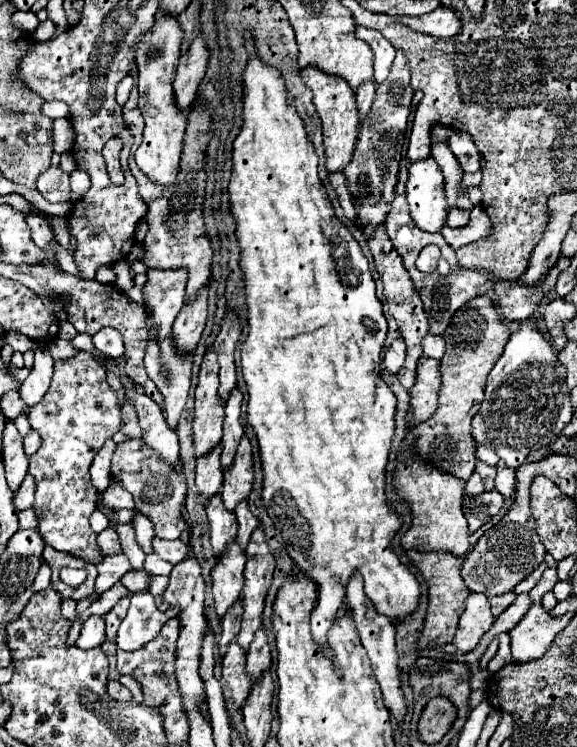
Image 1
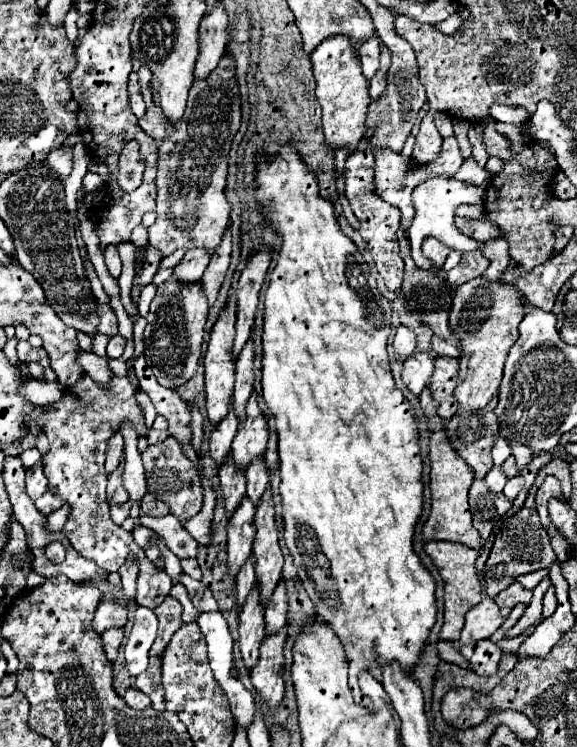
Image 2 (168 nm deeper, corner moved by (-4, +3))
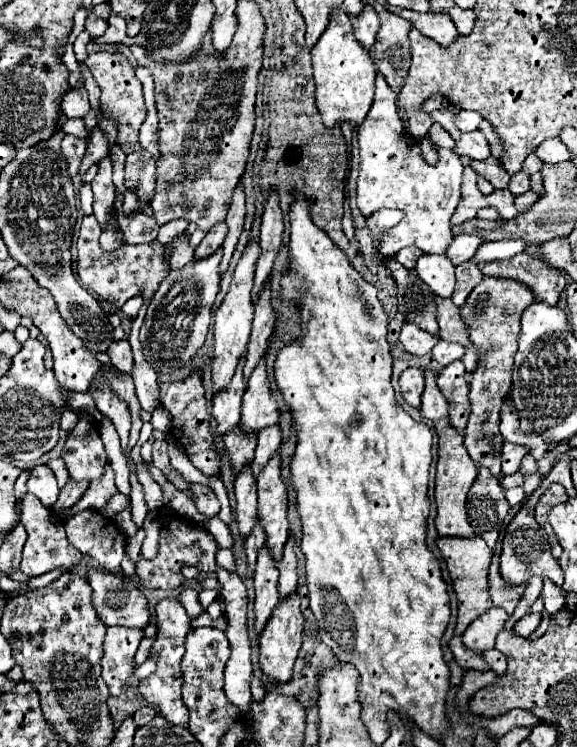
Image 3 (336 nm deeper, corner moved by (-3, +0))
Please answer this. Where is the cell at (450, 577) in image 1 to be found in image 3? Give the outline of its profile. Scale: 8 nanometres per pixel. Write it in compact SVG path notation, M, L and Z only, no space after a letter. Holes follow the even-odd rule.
M475 534L473 538L459 538L459 536L441 536L437 540L437 548L441 550L443 558L447 560L447 568L453 580L453 588L459 598L459 616L457 616L457 628L455 634L461 636L465 628L483 612L491 608L491 594L489 594L489 564L493 558L493 550L485 546L485 540Z

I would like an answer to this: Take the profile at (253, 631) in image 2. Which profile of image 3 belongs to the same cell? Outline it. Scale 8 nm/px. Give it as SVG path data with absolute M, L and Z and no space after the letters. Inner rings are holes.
M265 546L259 550L257 568L255 568L255 630L261 632L265 628L265 622L269 620L269 614L277 606L277 578L279 570L273 562L269 550Z

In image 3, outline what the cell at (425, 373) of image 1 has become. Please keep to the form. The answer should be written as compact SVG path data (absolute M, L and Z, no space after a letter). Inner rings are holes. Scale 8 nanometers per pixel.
M461 360L451 362L449 366L445 366L441 370L441 374L437 376L437 384L439 390L443 392L443 396L449 400L449 418L451 424L457 430L465 430L467 426L467 418L471 412L471 404L469 404L469 384L467 384L467 376L465 376L465 366Z

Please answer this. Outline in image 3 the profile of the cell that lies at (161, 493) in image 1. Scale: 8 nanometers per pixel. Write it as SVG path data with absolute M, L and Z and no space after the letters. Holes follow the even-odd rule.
M191 484L191 490L195 492L195 506L201 514L205 514L205 516L217 516L219 514L221 504L209 486Z

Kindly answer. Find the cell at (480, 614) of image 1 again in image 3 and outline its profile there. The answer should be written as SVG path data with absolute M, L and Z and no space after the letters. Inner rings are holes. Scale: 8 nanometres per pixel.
M489 608L469 624L463 634L463 644L475 652L485 652L495 646L497 634L503 630L509 614L503 608Z

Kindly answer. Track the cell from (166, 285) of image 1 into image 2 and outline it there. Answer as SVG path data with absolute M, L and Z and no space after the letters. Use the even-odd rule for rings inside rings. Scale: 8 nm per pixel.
M206 249L186 251L182 261L174 267L172 277L178 279L180 283L198 283L208 261L210 261L210 253Z

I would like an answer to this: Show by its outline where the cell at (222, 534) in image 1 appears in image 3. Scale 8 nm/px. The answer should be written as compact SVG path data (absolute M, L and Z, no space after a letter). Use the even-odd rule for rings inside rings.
M237 424L237 428L233 428L227 436L223 436L223 442L235 472L239 472L241 466L245 466L245 462L253 460L257 434L245 434L245 430L241 430L241 424Z

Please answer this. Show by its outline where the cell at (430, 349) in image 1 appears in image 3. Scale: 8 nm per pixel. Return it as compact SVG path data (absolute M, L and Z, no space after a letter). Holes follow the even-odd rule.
M439 340L433 348L433 358L441 364L441 366L447 366L455 360L461 360L465 354L465 348L461 344L455 344L455 342L445 342L445 340Z

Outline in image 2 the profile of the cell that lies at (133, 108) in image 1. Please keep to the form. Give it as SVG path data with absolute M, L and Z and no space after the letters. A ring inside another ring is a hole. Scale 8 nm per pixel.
M224 55L218 67L210 73L206 81L194 81L190 95L188 95L188 107L184 113L184 119L176 125L170 127L166 117L162 115L162 109L154 105L152 93L150 93L150 69L140 67L138 69L138 81L140 81L140 91L146 103L146 115L138 121L142 131L150 135L158 149L168 141L168 151L158 151L158 175L156 175L156 187L158 187L158 197L156 197L156 223L148 229L148 245L152 249L158 249L164 257L168 257L174 249L194 249L194 247L206 247L210 253L218 249L218 243L222 241L222 235L230 223L230 205L224 197L224 185L226 185L226 167L228 167L228 151L230 151L230 141L234 133L238 131L240 125L240 95L238 95L238 83L234 79L234 61Z

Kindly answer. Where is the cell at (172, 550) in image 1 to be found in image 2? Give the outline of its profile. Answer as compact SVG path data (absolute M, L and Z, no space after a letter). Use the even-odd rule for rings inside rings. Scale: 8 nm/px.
M180 559L180 563L182 563L182 571L188 573L190 577L194 577L194 579L200 579L202 577L200 565L198 565L196 559Z

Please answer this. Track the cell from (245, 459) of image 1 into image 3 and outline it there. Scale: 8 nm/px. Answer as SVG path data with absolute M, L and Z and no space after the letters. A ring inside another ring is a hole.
M265 358L263 362L257 364L253 370L249 382L247 382L247 392L243 396L243 416L241 424L247 430L261 430L265 426L271 426L279 420L279 406L271 396L271 384L267 376L267 366Z

